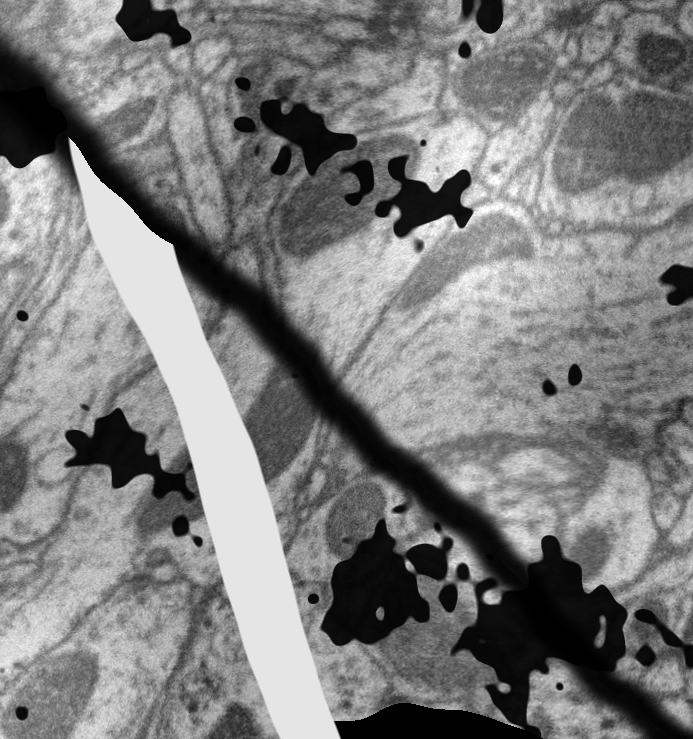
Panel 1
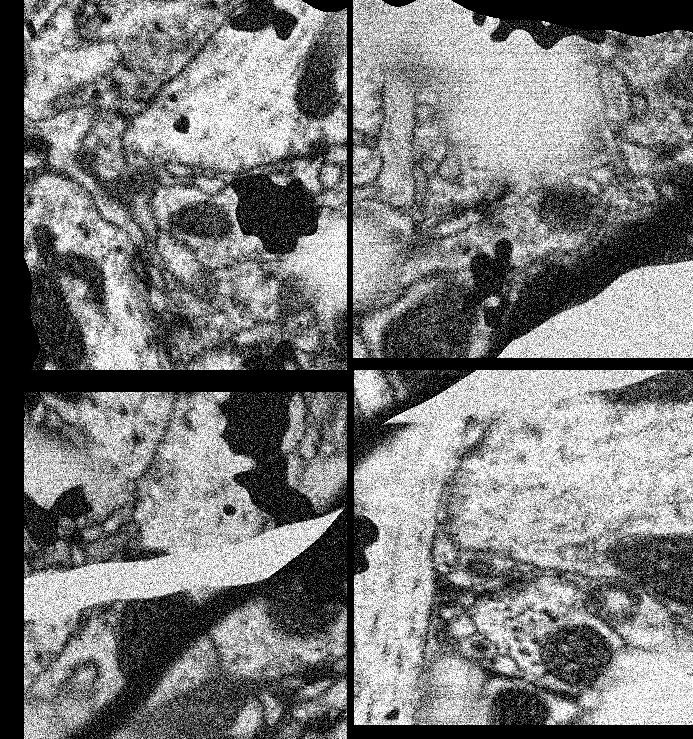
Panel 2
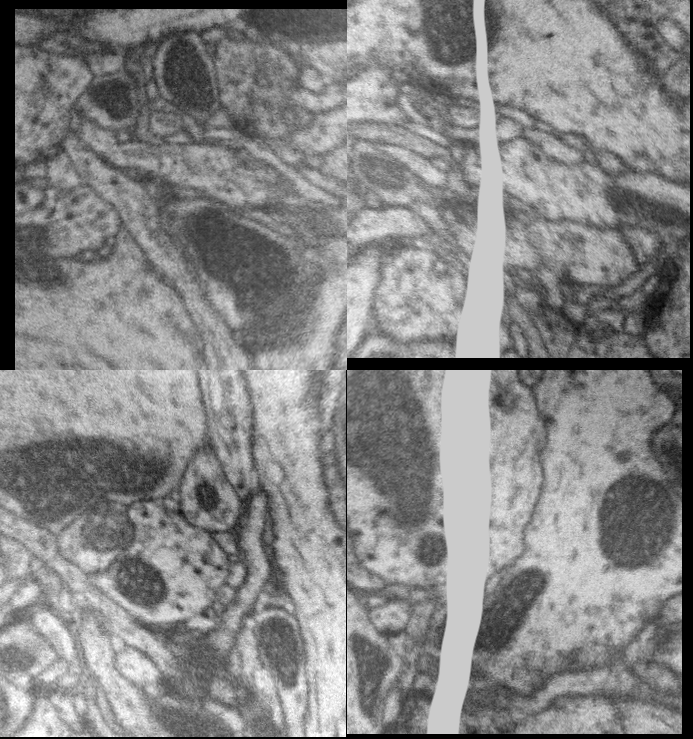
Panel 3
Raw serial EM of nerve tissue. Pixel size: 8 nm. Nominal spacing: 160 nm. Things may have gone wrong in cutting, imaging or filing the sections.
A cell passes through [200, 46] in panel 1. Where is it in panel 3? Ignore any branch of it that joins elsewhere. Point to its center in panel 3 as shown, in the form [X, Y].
[370, 101]

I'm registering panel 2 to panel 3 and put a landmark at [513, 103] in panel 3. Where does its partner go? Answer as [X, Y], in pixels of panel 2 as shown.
[259, 157]

